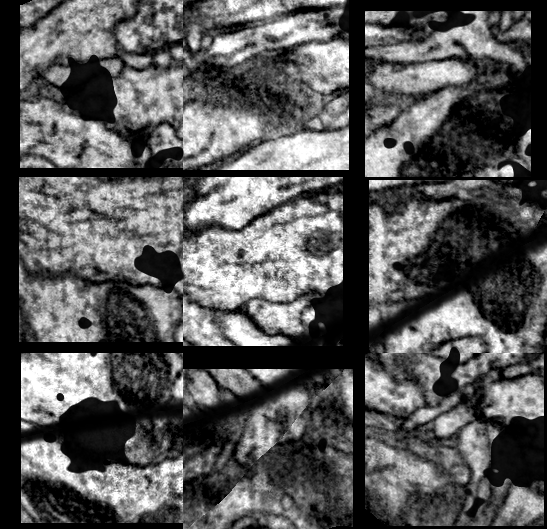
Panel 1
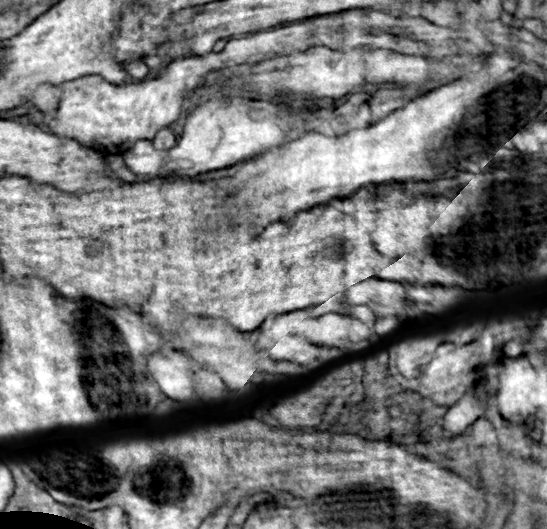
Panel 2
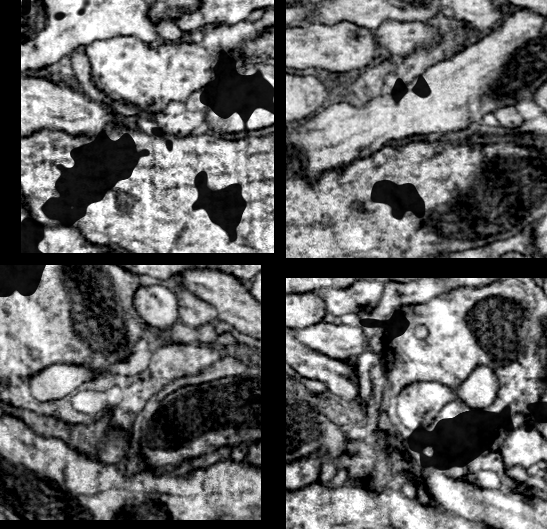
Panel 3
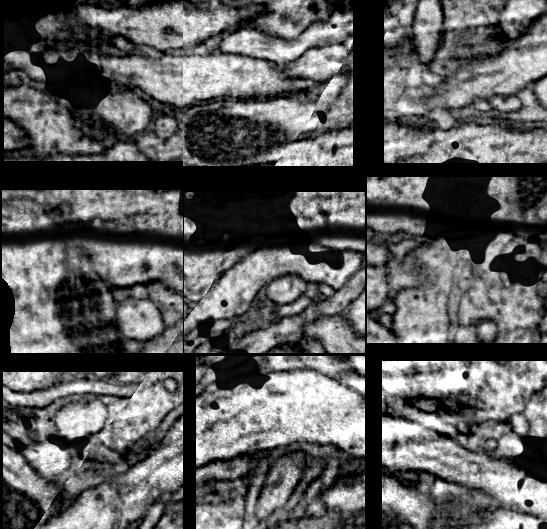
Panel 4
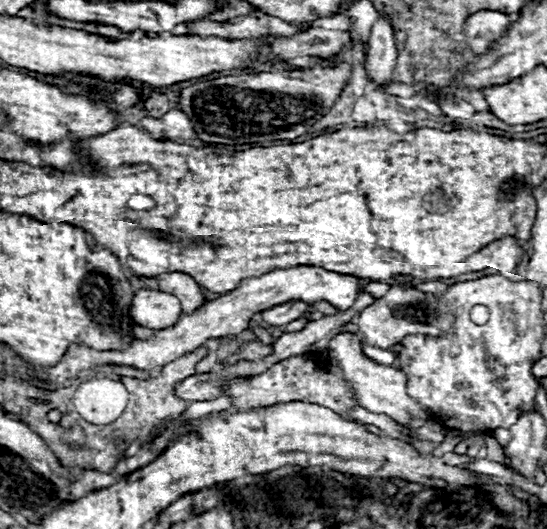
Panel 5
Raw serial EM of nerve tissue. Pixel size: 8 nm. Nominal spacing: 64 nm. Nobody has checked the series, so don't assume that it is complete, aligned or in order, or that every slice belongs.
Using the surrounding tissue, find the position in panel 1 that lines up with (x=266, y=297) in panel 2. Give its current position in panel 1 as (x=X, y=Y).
(x=249, y=284)

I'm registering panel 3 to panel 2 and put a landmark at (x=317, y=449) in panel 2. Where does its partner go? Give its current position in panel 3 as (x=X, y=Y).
(x=320, y=503)

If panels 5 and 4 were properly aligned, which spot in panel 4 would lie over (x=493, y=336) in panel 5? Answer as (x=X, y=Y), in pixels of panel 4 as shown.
(x=491, y=296)

